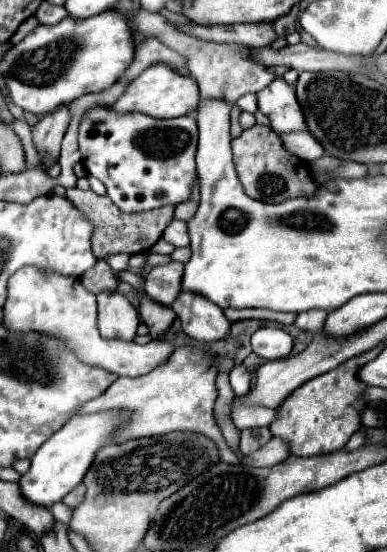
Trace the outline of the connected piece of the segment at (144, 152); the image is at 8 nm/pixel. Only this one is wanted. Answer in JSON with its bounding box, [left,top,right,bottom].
[78,106,198,212]

